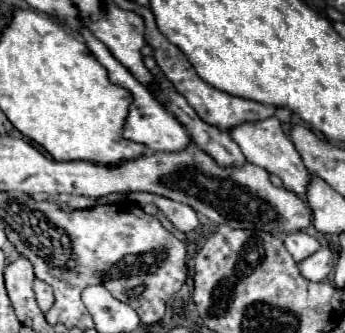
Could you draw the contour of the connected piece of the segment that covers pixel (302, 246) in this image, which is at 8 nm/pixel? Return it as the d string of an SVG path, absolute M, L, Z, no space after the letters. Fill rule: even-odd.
M295 232L295 234L285 236L285 248L289 250L289 254L293 256L295 262L301 262L307 256L311 256L313 252L317 252L321 248L321 244L307 232Z

